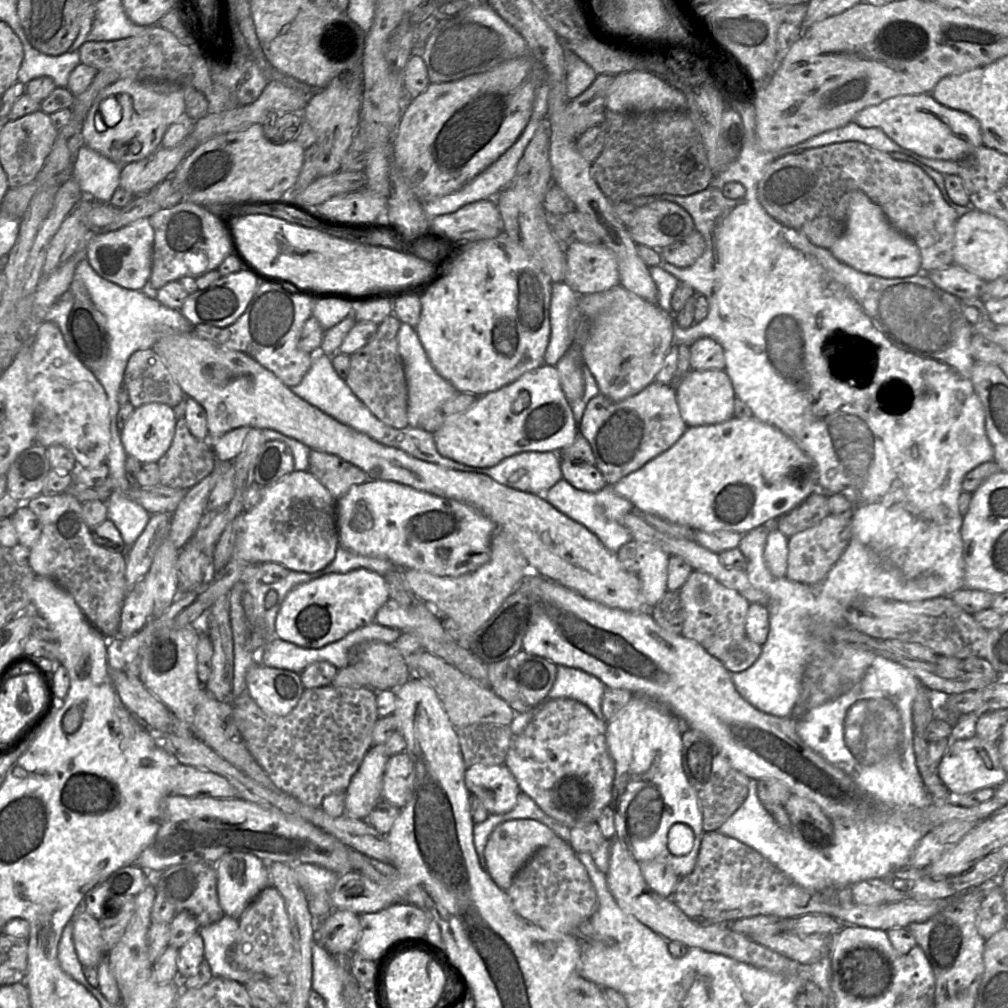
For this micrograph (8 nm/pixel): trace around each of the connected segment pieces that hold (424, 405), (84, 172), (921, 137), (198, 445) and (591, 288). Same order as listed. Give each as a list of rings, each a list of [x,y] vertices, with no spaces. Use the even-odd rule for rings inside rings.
[[[402,323],[397,334],[398,351],[402,359],[407,382],[407,419],[409,427],[422,427],[424,420],[457,392],[455,388],[440,376],[429,361],[418,338],[416,330]]]
[[[83,145],[72,166],[72,176],[84,195],[110,203],[120,185],[122,165]]]
[[[931,93],[886,99],[863,109],[853,121],[864,128],[880,128],[903,148],[933,159],[958,161],[984,145],[981,125],[975,117],[942,105]]]
[[[178,419],[172,443],[157,462],[160,485],[190,489],[211,475],[217,459],[208,440],[195,438],[184,419]]]
[[[572,241],[565,247],[565,259],[563,283],[578,295],[600,292],[619,285],[617,258],[603,244]]]

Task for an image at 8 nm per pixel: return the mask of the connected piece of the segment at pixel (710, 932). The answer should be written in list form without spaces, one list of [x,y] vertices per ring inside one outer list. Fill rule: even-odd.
[[[610,839],[609,868],[606,872],[607,886],[618,905],[635,916],[641,923],[655,931],[667,941],[680,941],[689,948],[699,947],[703,950],[722,954],[735,960],[780,974],[795,980],[802,987],[811,979],[810,965],[800,964],[749,937],[732,931],[726,924],[694,922],[670,899],[654,892],[645,882],[637,861],[626,847],[617,839]]]

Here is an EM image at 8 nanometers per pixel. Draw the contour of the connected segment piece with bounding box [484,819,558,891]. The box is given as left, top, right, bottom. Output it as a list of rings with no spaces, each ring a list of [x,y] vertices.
[[[513,819],[499,824],[491,833],[485,846],[486,872],[499,888],[506,891],[527,860],[538,849],[549,845],[554,837],[558,836],[534,819]]]

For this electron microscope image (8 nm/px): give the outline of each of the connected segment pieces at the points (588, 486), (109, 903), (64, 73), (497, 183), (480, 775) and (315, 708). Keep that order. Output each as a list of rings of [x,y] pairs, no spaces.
[[[560,460],[560,468],[562,479],[579,490],[595,492],[607,484],[595,464],[590,465],[581,461]]]
[[[140,866],[122,867],[92,889],[81,903],[81,908],[101,920],[120,910],[122,902],[118,899],[134,898],[146,885],[145,870]]]
[[[19,35],[17,37],[21,41],[24,53],[18,71],[18,81],[27,84],[36,78],[48,76],[54,80],[56,87],[67,88],[71,72],[81,63],[79,51],[50,56],[37,49],[32,50],[30,46],[24,49],[22,38]]]
[[[545,83],[542,86],[540,86],[536,92],[533,104],[533,112],[528,125],[523,130],[516,142],[510,148],[508,148],[497,160],[495,160],[490,166],[488,166],[484,171],[478,174],[475,178],[473,178],[459,190],[423,204],[424,212],[426,216],[429,218],[429,224],[430,219],[442,214],[455,212],[465,205],[481,200],[495,199],[496,195],[506,186],[508,186],[511,180],[513,179],[517,170],[518,163],[522,158],[525,149],[527,148],[532,137],[534,136],[535,131],[540,122],[546,118],[547,112],[548,85],[547,83]]]
[[[505,764],[473,765],[467,768],[465,785],[471,796],[479,798],[489,814],[510,811],[521,791]]]
[[[246,683],[246,691],[234,701],[234,720],[250,752],[254,756],[254,759],[265,770],[274,785],[279,790],[291,795],[304,805],[320,807],[323,799],[328,795],[336,792],[346,792],[351,778],[358,770],[365,754],[372,746],[373,728],[379,719],[376,704],[376,693],[377,692],[370,687],[352,688],[328,685],[319,688],[305,689],[297,706],[292,710],[292,712],[286,716],[280,717],[265,713],[250,696]]]

